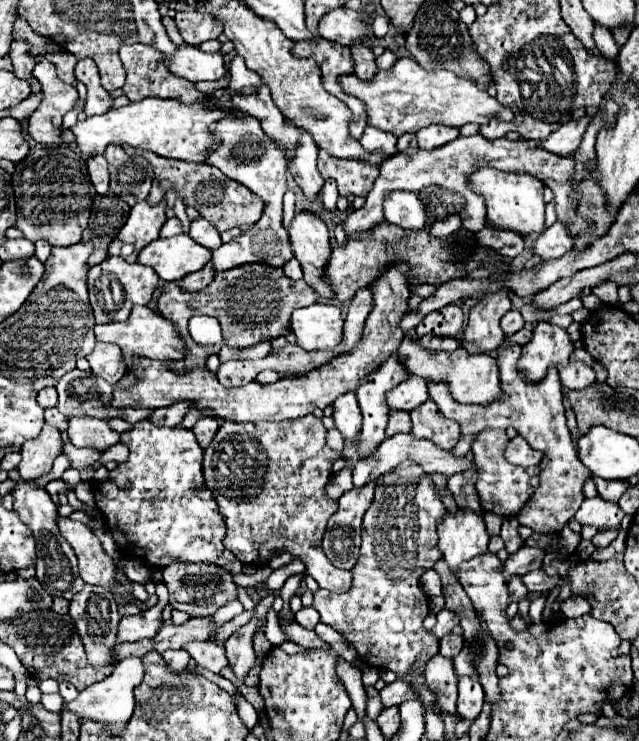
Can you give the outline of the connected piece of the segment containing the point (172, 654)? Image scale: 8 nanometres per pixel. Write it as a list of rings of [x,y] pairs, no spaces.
[[[184,649],[166,651],[166,653],[162,653],[162,657],[164,657],[164,661],[166,661],[168,669],[170,669],[170,671],[176,671],[176,673],[184,671],[184,669],[186,669],[186,665],[188,665],[188,659],[190,659],[190,655],[188,655]]]

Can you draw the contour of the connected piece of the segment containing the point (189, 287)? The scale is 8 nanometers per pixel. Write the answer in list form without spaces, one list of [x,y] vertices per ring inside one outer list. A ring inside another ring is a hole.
[[[208,263],[198,273],[186,275],[186,277],[182,277],[182,281],[176,281],[176,285],[180,285],[180,289],[184,289],[184,291],[198,291],[198,289],[206,287],[212,279],[214,279],[214,271],[212,271],[212,265]]]

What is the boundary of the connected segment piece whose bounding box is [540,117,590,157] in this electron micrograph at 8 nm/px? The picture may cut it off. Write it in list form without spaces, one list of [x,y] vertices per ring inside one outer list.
[[[588,117],[580,119],[580,121],[570,121],[566,125],[562,125],[560,129],[556,129],[554,133],[550,133],[550,137],[540,141],[540,147],[558,155],[558,157],[568,157],[574,153],[574,149],[580,145],[582,141],[582,133],[586,131],[586,125],[590,123]]]

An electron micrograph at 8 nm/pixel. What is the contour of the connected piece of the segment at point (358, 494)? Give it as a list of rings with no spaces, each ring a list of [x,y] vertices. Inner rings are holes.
[[[374,481],[362,485],[362,489],[354,487],[346,491],[338,503],[340,509],[330,517],[326,533],[324,533],[324,551],[326,557],[338,569],[352,569],[358,551],[360,551],[360,531],[362,517],[372,503]]]

